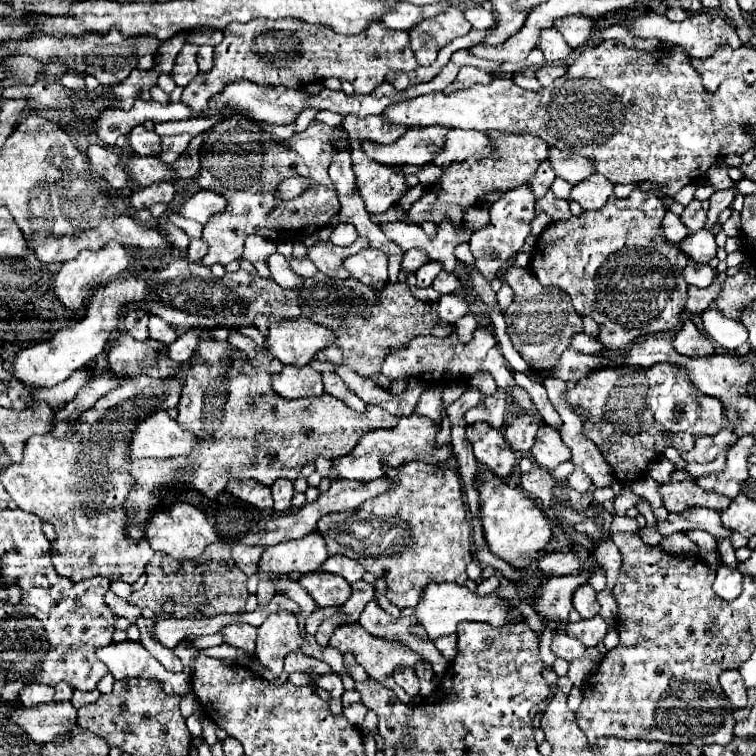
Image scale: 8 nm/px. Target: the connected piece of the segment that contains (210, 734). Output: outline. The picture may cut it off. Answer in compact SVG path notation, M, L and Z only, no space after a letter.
M205 719L205 721L203 721L203 739L207 741L209 747L213 747L213 745L219 741L217 735L215 735L215 729L217 729L217 725L215 725L211 719Z

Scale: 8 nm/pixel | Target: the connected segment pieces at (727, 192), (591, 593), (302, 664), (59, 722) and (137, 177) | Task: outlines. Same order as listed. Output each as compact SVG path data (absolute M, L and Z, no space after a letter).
M735 187L721 189L721 191L715 191L715 193L713 193L713 197L709 199L709 201L711 201L711 207L709 207L709 211L707 211L707 225L705 225L705 229L715 227L717 215L731 205L731 201L733 201L735 195L737 195L737 189L735 189Z
M579 585L573 593L573 607L579 611L581 617L593 617L599 613L599 603L597 603L597 593L591 585Z
M295 651L295 653L289 653L285 657L285 671L287 673L307 673L309 669L313 669L315 673L323 675L323 673L331 673L331 667L319 659L313 659L309 655L305 655L303 651Z
M67 701L67 703L39 705L35 709L15 707L7 715L7 719L17 723L31 741L47 743L57 739L59 735L69 735L71 727L77 723L77 711Z
M131 155L127 161L127 171L131 173L131 181L135 181L137 187L147 187L155 181L175 181L171 165L155 161L155 157Z

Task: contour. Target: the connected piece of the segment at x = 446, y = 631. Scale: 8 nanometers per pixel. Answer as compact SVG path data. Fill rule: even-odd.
M455 583L427 585L427 589L423 589L423 597L419 599L419 605L415 605L413 611L415 611L415 619L425 627L425 631L431 639L455 633L457 625L463 621L483 621L493 627L501 627L509 621L507 619L509 609L499 597L495 597L495 595L481 597L481 595L471 593L465 585L455 585Z

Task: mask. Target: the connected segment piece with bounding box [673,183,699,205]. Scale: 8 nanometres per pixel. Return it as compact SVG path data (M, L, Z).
M689 183L689 185L685 185L685 187L683 187L675 197L673 197L673 201L679 201L681 205L687 205L687 203L695 197L697 187L699 187L699 183Z

